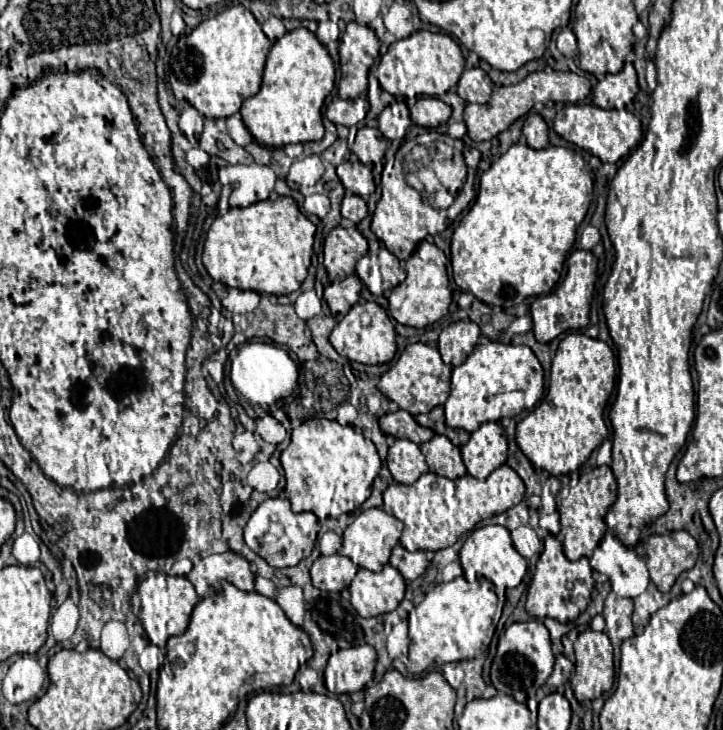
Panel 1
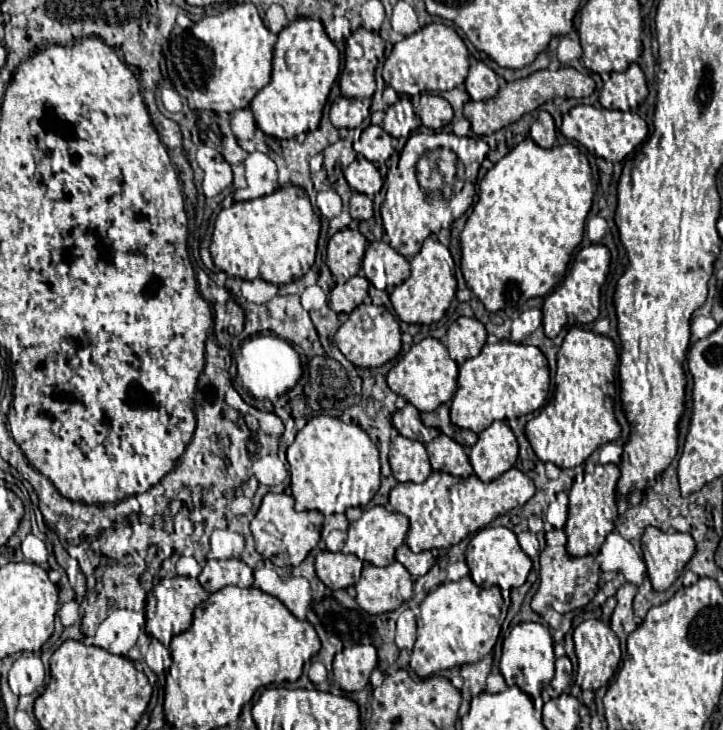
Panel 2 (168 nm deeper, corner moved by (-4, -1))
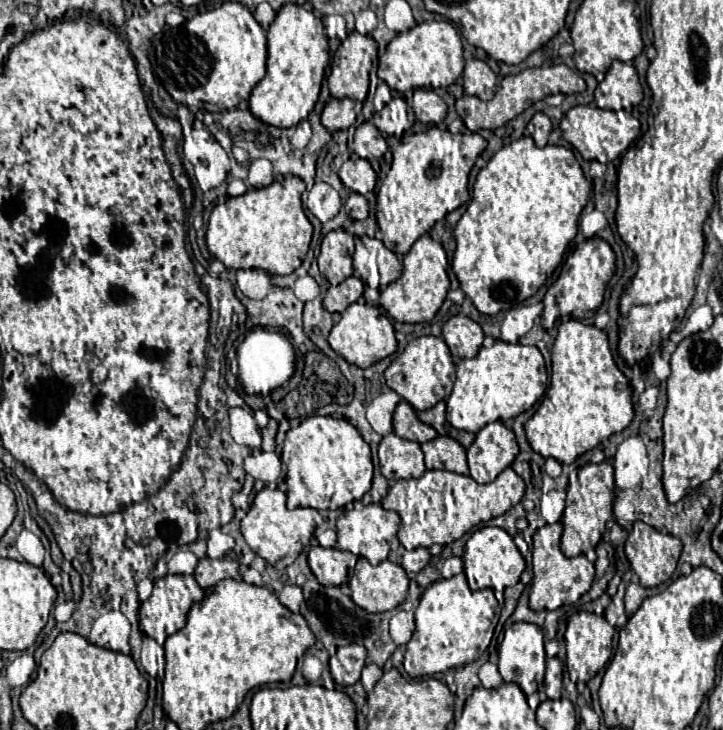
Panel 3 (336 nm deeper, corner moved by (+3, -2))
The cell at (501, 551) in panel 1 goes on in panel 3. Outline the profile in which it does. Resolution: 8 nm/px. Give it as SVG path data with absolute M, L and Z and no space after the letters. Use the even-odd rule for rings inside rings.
M481 527L465 543L463 571L465 571L465 577L467 577L469 587L473 591L493 589L495 599L497 599L497 609L495 609L495 617L493 617L493 627L496 627L504 605L505 587L511 587L511 585L519 583L521 573L525 571L525 559L521 557L519 549L515 547L513 539L507 535L505 529L501 529L501 527Z

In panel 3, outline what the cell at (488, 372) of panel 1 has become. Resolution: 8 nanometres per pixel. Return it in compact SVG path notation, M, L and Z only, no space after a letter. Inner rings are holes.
M495 341L493 347L481 347L473 359L461 359L457 381L447 399L447 419L455 429L477 433L485 423L507 421L529 411L545 393L547 369L537 347L511 345Z

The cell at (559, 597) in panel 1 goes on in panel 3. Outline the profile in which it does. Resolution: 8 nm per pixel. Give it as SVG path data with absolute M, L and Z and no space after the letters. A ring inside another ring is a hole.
M561 523L545 525L537 529L533 535L533 581L529 593L529 607L533 611L555 611L563 605L575 603L581 595L591 589L595 579L595 567L585 559L585 555L577 555L567 559L559 549Z

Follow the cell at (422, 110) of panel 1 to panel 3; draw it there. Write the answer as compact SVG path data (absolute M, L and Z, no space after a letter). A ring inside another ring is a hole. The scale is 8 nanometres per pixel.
M417 89L413 93L415 119L425 125L439 125L447 115L447 103L429 89Z

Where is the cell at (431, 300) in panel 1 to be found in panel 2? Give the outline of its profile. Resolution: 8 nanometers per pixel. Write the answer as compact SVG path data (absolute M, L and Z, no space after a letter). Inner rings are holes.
M426 238L420 252L410 260L412 276L396 286L390 294L390 302L400 320L410 324L432 324L438 322L448 310L456 296L455 263L450 250L436 238Z

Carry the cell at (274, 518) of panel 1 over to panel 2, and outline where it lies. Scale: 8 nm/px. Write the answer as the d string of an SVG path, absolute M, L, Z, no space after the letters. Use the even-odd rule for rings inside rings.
M268 492L260 504L260 510L250 522L250 530L256 540L256 550L266 556L274 566L298 566L318 544L322 522L324 516L318 510L296 512L292 496Z

